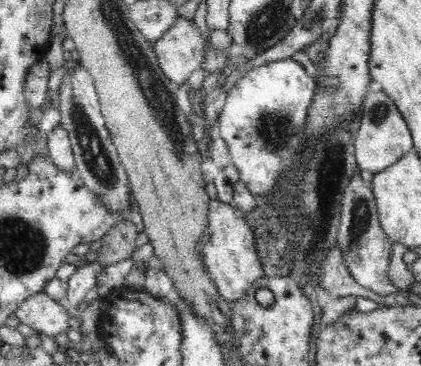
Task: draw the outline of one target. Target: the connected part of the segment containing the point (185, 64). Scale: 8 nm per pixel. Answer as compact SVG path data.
M179 18L169 31L154 41L154 51L163 73L181 85L205 60L206 39L195 21Z

